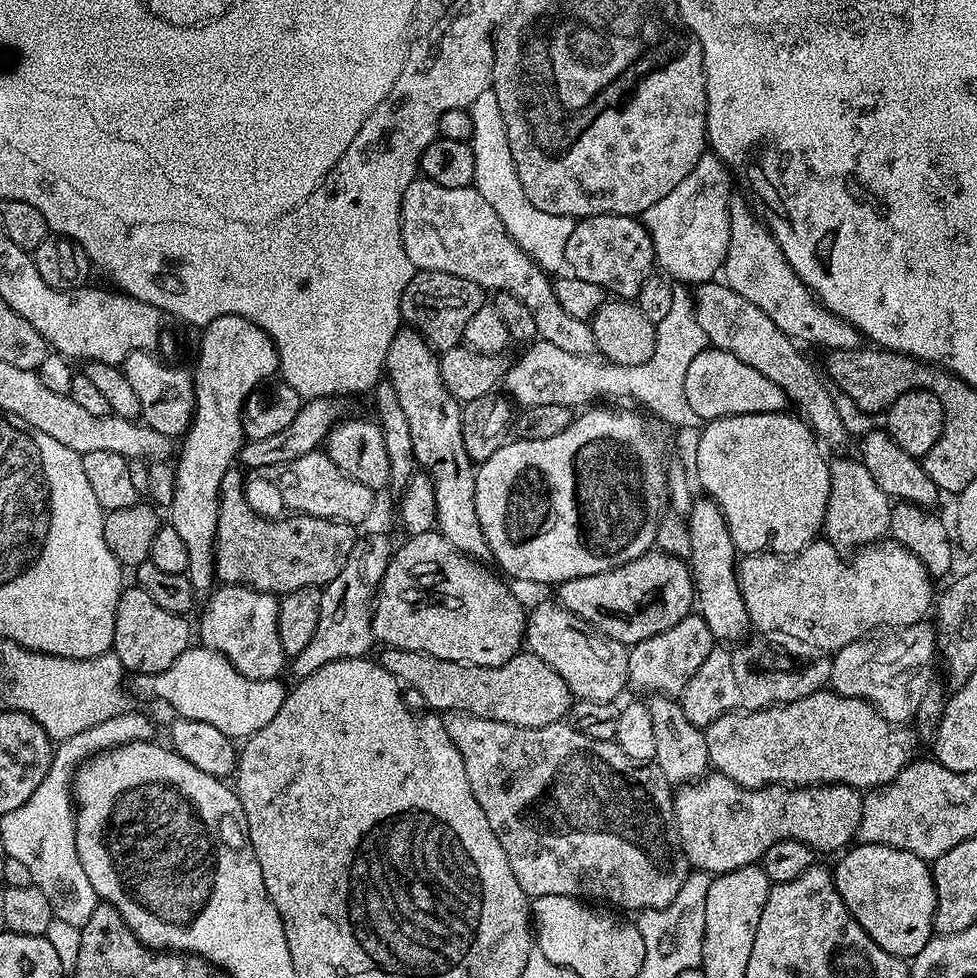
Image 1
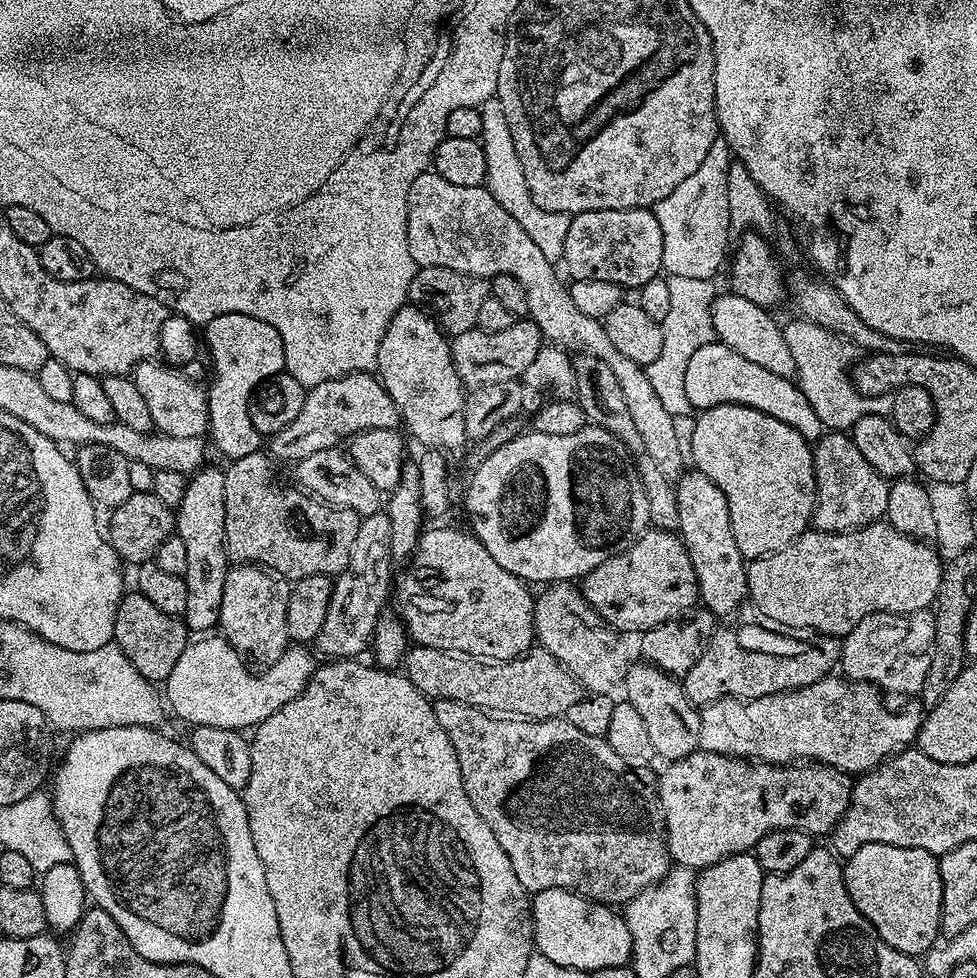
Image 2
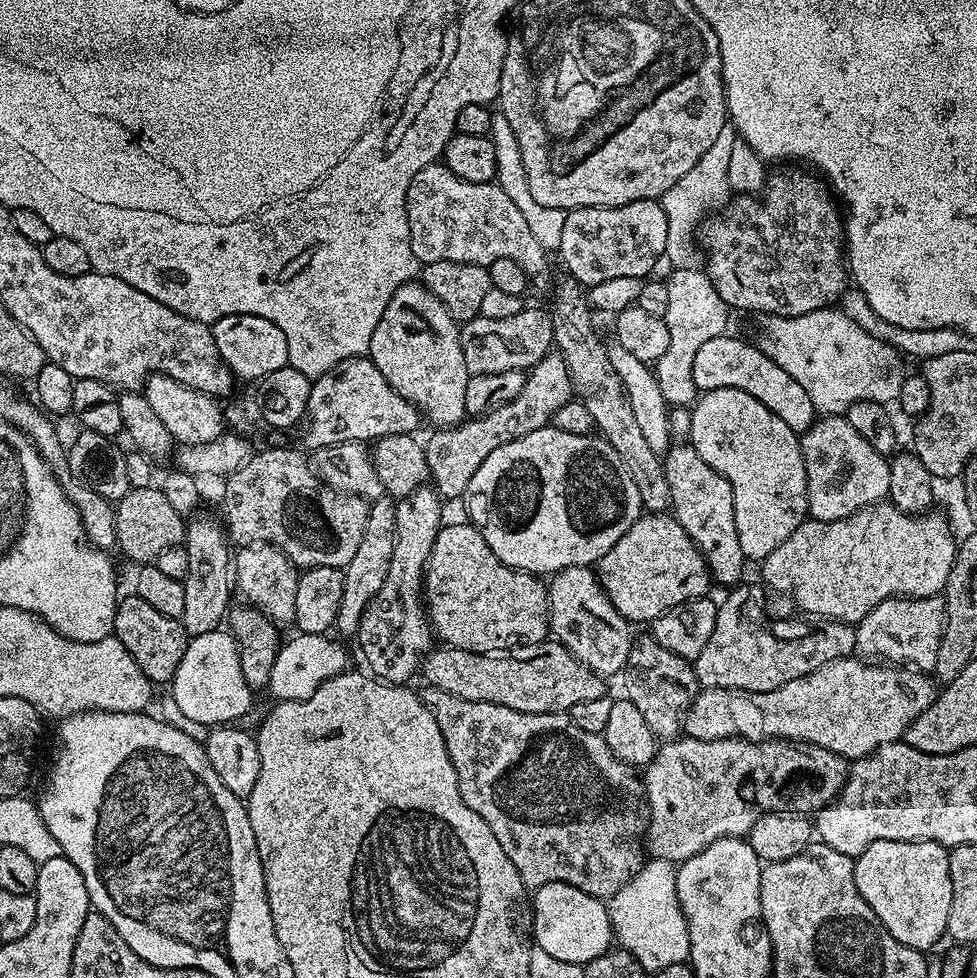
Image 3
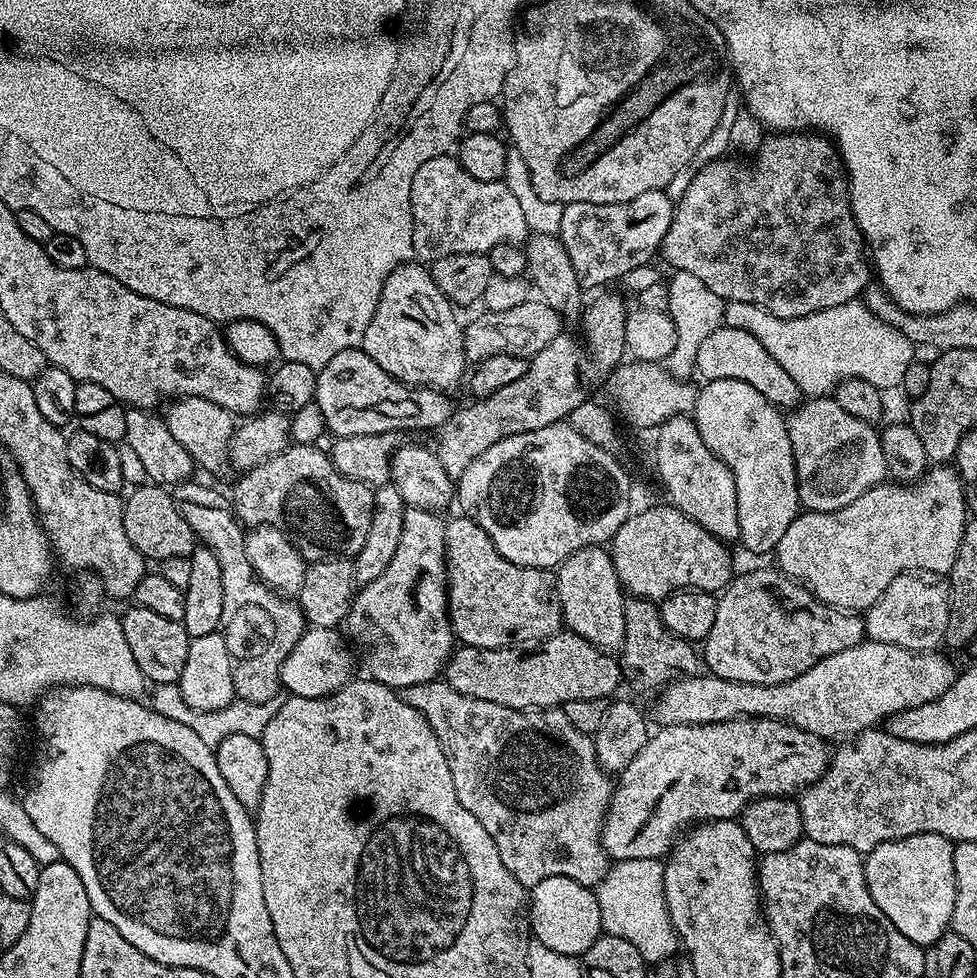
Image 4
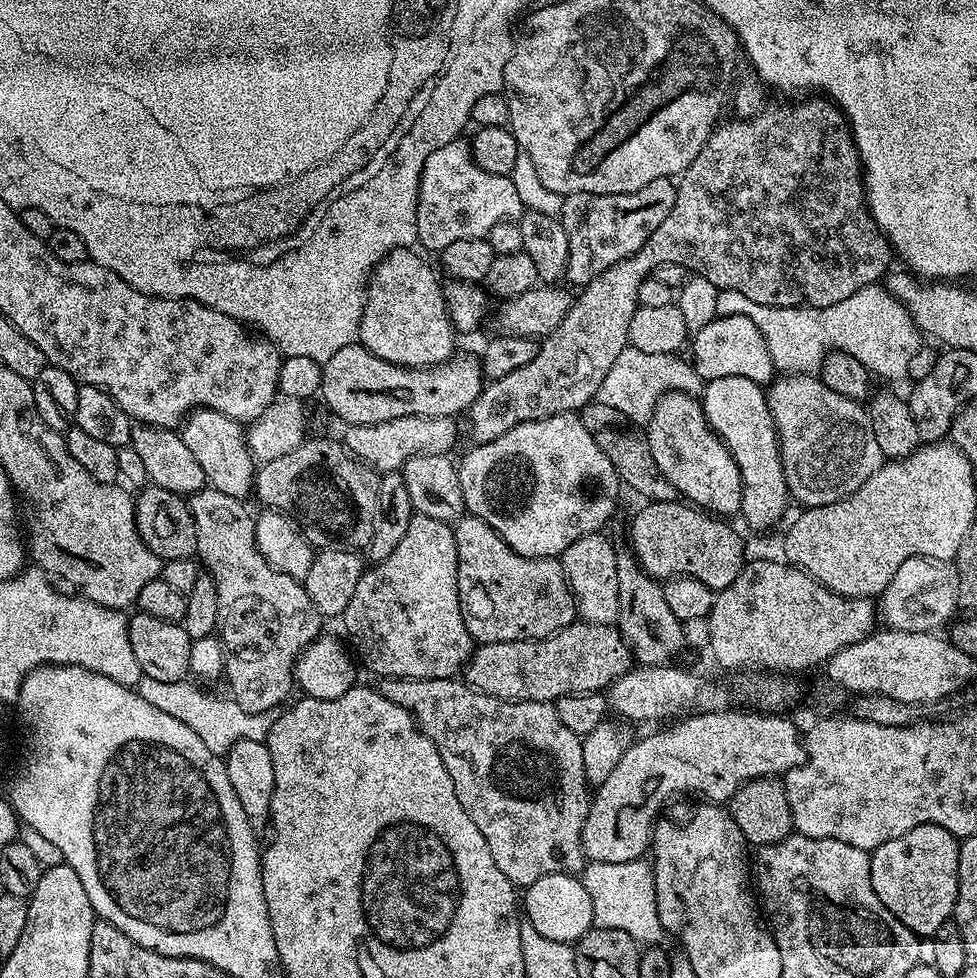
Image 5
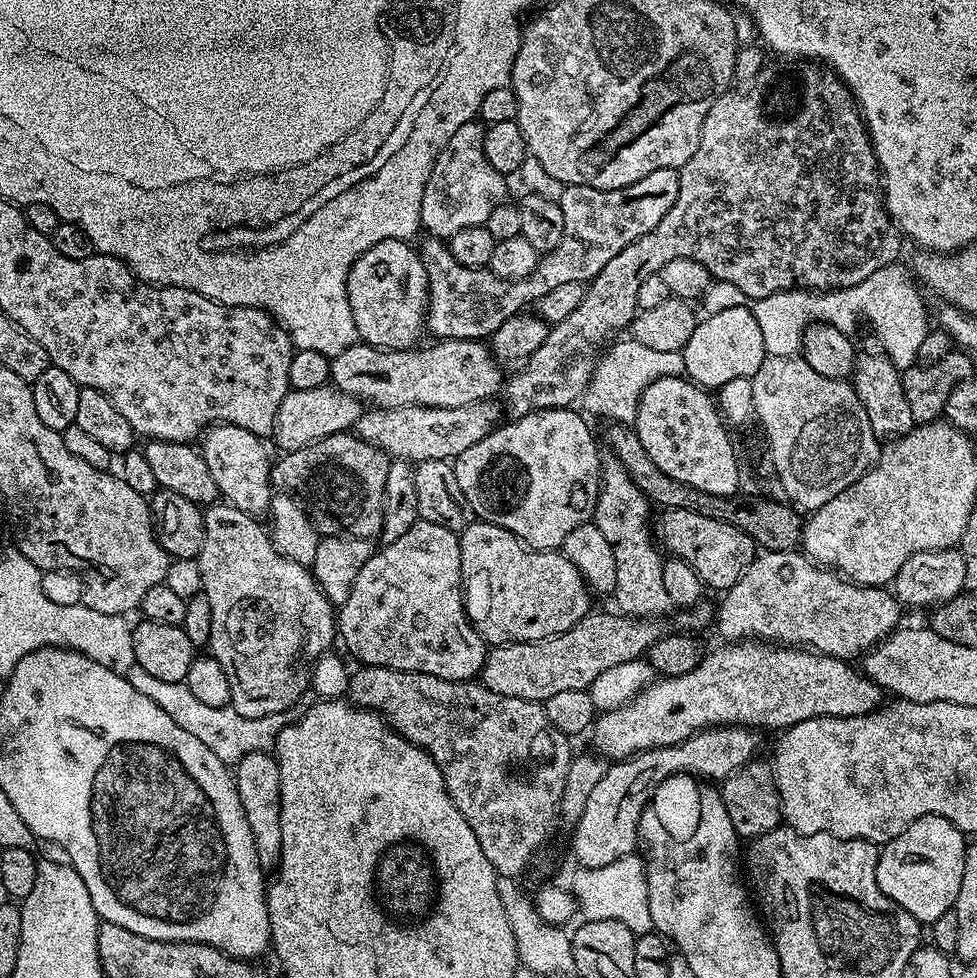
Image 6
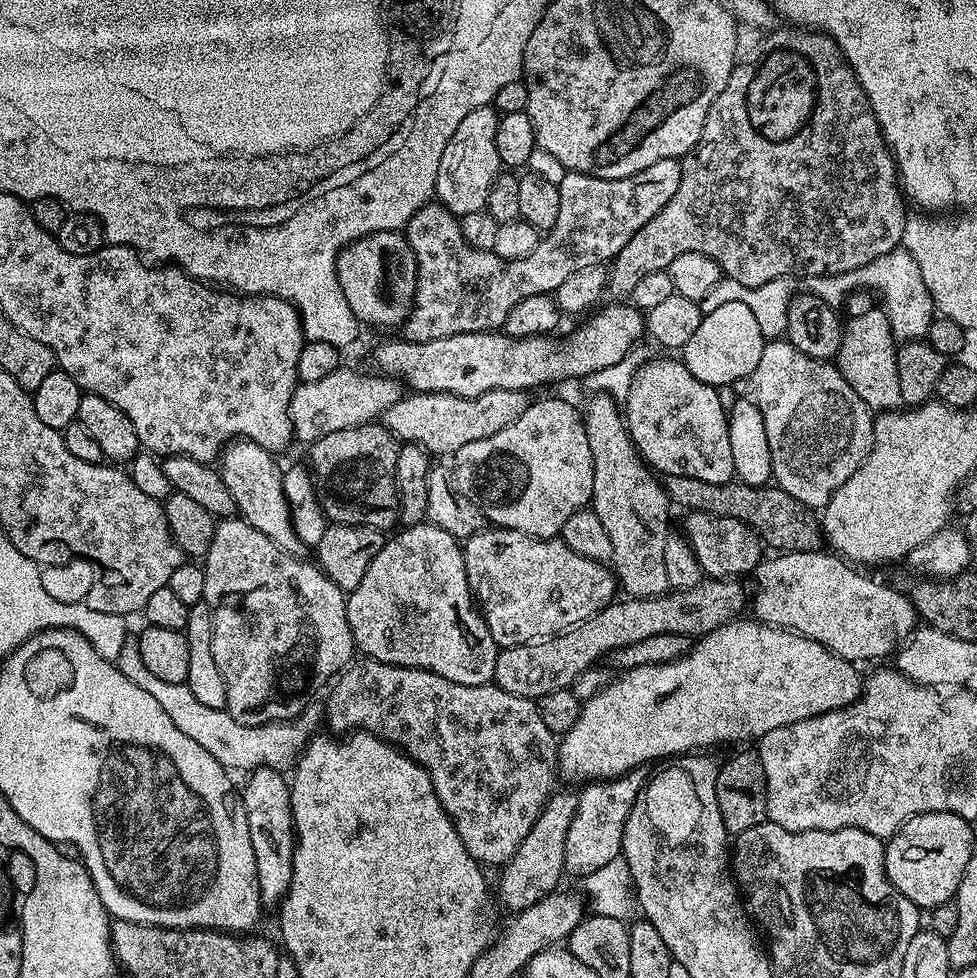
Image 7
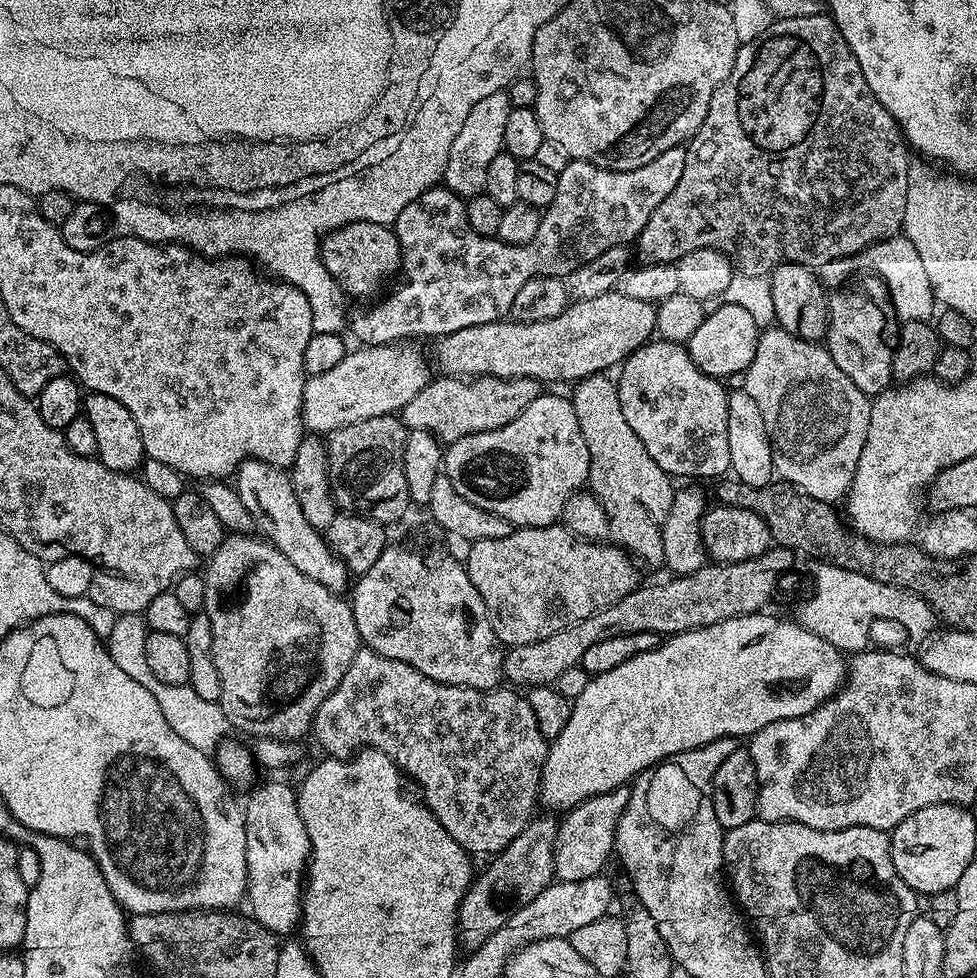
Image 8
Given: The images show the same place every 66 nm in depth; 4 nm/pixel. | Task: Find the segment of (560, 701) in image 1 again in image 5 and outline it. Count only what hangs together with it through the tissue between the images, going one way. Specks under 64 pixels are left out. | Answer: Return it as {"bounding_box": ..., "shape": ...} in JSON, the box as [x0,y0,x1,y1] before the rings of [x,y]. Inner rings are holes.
{"bounding_box":[462,622,633,702],"shape":[[[573,622],[543,640],[515,640],[514,642],[490,642],[479,645],[464,666],[462,679],[474,690],[499,700],[542,700],[554,702],[570,694],[583,692],[603,693],[622,674],[633,667],[632,649],[620,635],[619,627],[610,624]]]}

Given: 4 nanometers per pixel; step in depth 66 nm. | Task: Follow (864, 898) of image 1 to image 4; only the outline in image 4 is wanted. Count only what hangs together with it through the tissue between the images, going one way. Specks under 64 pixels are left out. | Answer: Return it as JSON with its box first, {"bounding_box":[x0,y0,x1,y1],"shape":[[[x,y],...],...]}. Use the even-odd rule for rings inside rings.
{"bounding_box":[864,834,956,946],"shape":[[[914,834],[910,838],[882,842],[864,856],[864,873],[870,898],[874,898],[878,910],[898,926],[898,934],[906,934],[910,942],[921,946],[935,946],[938,938],[949,931],[956,897],[953,841],[942,834]]]}

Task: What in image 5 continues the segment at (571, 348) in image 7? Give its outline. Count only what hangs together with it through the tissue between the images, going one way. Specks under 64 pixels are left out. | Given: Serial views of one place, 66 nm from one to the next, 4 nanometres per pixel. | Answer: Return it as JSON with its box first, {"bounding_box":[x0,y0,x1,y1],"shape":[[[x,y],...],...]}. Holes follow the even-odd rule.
{"bounding_box":[318,342,486,425],"shape":[[[357,342],[350,346],[342,346],[342,350],[337,350],[334,353],[334,358],[323,361],[322,364],[322,382],[320,383],[320,390],[318,393],[319,399],[324,399],[324,404],[337,416],[338,419],[344,420],[345,425],[350,424],[377,424],[378,422],[388,422],[390,418],[406,418],[407,416],[450,416],[453,418],[467,413],[468,407],[473,404],[478,398],[478,394],[483,390],[486,383],[484,371],[480,369],[479,359],[473,358],[471,360],[468,356],[460,356],[461,354],[453,355],[451,360],[446,360],[442,364],[436,364],[433,368],[403,368],[394,362],[386,362],[382,358],[378,358],[370,350],[366,350],[363,344]]]}

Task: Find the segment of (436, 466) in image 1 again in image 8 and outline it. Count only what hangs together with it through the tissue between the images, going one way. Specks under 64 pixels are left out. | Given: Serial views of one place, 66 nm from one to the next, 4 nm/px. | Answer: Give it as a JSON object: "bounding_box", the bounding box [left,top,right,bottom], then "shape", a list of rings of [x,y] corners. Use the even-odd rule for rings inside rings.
{"bounding_box":[320,222,400,302],"shape":[[[354,222],[327,233],[320,242],[320,257],[345,297],[357,296],[364,302],[388,280],[388,272],[399,273],[400,243],[389,225]]]}

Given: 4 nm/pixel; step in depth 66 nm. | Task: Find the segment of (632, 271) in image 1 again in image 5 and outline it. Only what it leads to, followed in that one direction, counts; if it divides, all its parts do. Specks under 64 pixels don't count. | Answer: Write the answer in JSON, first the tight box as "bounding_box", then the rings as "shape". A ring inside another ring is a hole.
{"bounding_box":[564,178,676,286],"shape":[[[654,178],[654,182],[646,182],[646,186],[642,186],[642,190],[634,190],[630,194],[574,194],[573,196],[565,196],[564,201],[568,204],[568,228],[565,232],[566,234],[572,232],[572,242],[569,244],[566,280],[569,285],[576,284],[575,286],[583,286],[590,283],[598,274],[602,274],[602,270],[606,270],[610,266],[614,266],[618,262],[630,258],[635,254],[636,249],[644,245],[646,238],[650,238],[650,234],[654,234],[654,230],[658,230],[658,226],[662,226],[662,221],[670,214],[670,210],[676,201],[676,184],[669,178]]]}

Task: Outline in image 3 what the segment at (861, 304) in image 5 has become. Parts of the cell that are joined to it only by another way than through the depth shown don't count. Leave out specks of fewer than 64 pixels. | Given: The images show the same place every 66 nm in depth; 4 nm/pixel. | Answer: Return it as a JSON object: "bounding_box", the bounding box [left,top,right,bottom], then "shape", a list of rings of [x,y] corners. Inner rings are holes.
{"bounding_box":[765,307,901,414],"shape":[[[839,307],[819,308],[801,316],[768,316],[765,321],[767,351],[778,362],[778,366],[782,366],[782,370],[786,370],[786,374],[790,374],[790,378],[794,378],[794,382],[798,382],[798,386],[810,394],[810,402],[814,402],[817,413],[840,414],[849,404],[857,404],[860,400],[889,402],[899,397],[901,353],[894,346],[874,338],[874,334],[866,334],[866,330],[862,330],[862,326],[858,326],[858,322],[854,322]]]}

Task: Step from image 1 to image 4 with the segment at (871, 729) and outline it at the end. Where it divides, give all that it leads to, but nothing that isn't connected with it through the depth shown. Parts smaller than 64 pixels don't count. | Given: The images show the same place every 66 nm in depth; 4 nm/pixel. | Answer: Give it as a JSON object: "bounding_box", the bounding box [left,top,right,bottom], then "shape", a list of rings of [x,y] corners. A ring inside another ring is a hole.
{"bounding_box":[650,639,958,742],"shape":[[[865,639],[846,650],[838,650],[838,654],[830,654],[822,658],[806,674],[798,674],[790,682],[781,684],[739,684],[726,678],[718,678],[711,674],[686,676],[675,681],[659,693],[660,696],[650,708],[650,716],[657,725],[665,724],[713,724],[735,720],[741,716],[771,716],[773,720],[785,720],[787,724],[798,726],[815,736],[821,736],[826,742],[839,741],[841,738],[854,738],[866,728],[887,721],[889,716],[902,710],[910,710],[914,706],[922,706],[922,702],[930,702],[938,698],[956,681],[958,668],[955,668],[939,651],[911,652],[909,648],[894,646],[886,642]]]}

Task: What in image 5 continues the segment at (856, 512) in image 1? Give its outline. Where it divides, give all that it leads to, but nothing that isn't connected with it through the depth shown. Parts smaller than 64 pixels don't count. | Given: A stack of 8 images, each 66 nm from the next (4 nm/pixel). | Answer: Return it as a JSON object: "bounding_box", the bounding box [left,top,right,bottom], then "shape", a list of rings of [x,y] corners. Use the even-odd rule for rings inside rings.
{"bounding_box":[766,374,886,506],"shape":[[[812,374],[777,375],[767,385],[766,395],[776,437],[780,439],[788,491],[800,506],[826,506],[854,494],[885,463],[886,457],[874,439],[867,407],[861,401],[830,390]]]}

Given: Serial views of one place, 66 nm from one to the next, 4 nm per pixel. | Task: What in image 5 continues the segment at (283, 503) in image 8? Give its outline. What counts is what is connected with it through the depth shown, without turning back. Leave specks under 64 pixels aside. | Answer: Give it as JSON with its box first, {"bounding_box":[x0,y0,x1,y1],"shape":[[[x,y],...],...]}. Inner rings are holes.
{"bounding_box":[178,408,258,500],"shape":[[[198,408],[189,412],[178,431],[182,442],[186,442],[187,448],[190,449],[190,454],[194,454],[198,466],[202,466],[204,479],[211,487],[239,500],[253,495],[258,464],[252,459],[245,429],[239,422],[209,408]]]}

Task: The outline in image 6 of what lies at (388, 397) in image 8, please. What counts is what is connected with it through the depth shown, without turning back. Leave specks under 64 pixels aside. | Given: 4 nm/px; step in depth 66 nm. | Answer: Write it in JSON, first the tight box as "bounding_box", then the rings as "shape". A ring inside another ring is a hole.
{"bounding_box":[274,386,362,453],"shape":[[[334,386],[315,388],[314,390],[289,390],[286,398],[282,398],[282,406],[278,406],[276,426],[274,429],[274,441],[280,447],[281,453],[302,450],[302,446],[310,446],[330,434],[347,432],[358,422],[362,411],[361,401],[355,400],[350,394],[339,392]]]}

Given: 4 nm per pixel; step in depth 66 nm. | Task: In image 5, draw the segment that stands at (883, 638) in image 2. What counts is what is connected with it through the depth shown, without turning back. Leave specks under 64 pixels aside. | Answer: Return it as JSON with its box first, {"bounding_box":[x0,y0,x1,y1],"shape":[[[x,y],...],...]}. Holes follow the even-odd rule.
{"bounding_box":[878,556,959,632],"shape":[[[915,556],[906,558],[906,562],[898,566],[894,578],[890,578],[890,586],[886,586],[886,590],[880,593],[878,612],[883,623],[885,620],[888,623],[885,625],[893,632],[932,632],[940,630],[944,623],[947,625],[957,615],[955,612],[958,612],[959,603],[958,570],[955,563]]]}

